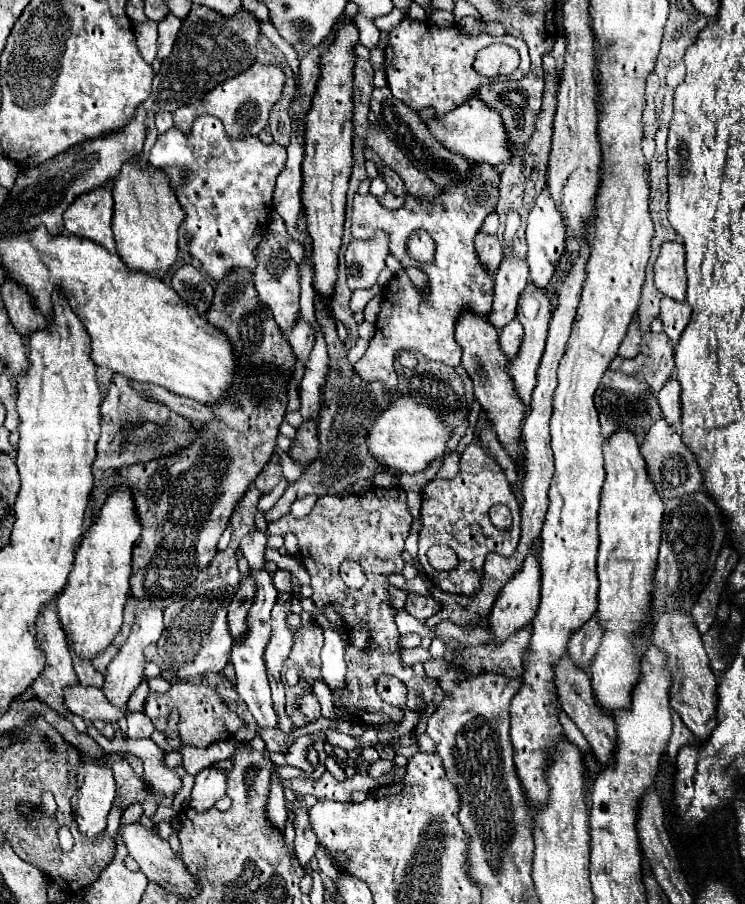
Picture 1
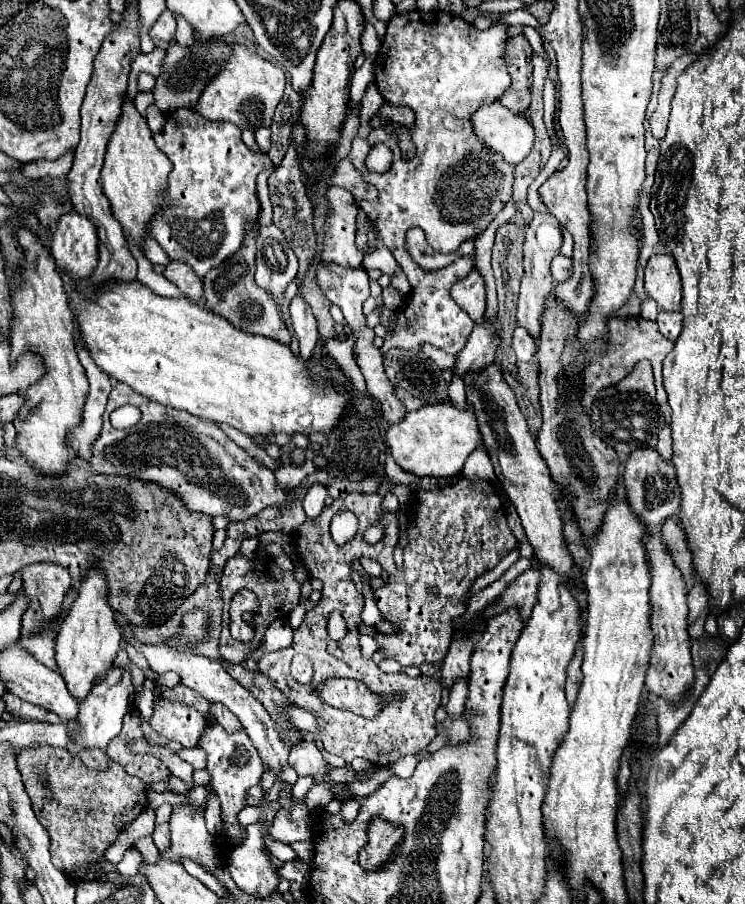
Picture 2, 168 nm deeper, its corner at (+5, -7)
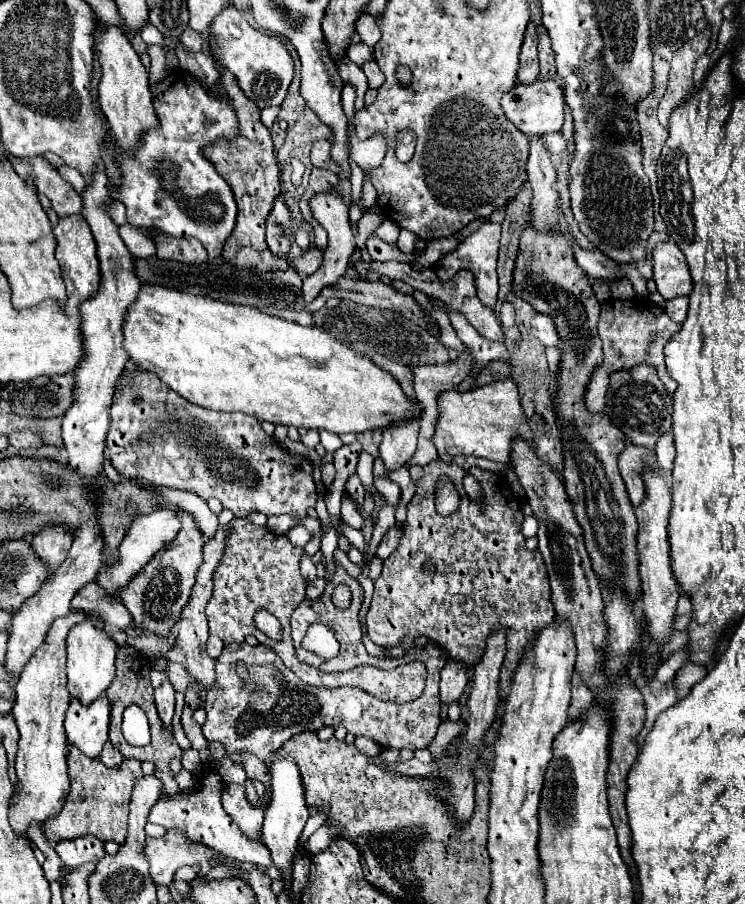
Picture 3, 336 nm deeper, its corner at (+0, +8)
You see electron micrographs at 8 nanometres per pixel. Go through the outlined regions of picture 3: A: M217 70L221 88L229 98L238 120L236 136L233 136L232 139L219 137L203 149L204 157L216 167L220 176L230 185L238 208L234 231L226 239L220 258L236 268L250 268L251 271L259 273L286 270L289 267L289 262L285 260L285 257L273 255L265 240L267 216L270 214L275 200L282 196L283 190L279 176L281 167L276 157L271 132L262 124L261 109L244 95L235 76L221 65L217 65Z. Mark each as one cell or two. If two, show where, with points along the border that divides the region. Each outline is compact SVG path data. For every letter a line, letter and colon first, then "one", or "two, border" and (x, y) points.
A: one

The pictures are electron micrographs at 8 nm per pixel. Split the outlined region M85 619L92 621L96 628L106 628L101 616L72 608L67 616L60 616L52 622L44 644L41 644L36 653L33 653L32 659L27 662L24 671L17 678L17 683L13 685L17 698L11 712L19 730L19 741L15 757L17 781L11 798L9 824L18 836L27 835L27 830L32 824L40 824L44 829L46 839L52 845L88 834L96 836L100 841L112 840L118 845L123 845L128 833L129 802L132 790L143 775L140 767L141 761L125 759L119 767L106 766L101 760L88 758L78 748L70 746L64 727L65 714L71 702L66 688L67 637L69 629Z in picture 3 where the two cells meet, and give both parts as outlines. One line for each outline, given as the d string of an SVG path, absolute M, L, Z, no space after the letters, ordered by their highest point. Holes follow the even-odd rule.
M72 608L67 616L60 616L52 622L44 644L33 653L13 685L17 698L11 712L19 730L19 741L15 757L17 781L11 798L9 824L18 836L27 835L28 828L34 823L44 825L47 820L55 818L70 793L67 766L70 745L64 727L65 714L71 702L66 688L66 645L69 629L85 619L92 621L96 628L106 628L101 616Z
M70 746L67 753L67 766L70 780L70 793L66 796L66 801L61 808L61 812L55 818L47 820L42 825L46 839L50 843L56 844L63 840L79 838L79 836L87 836L92 834L100 841L109 841L123 845L128 833L129 822L129 802L135 784L139 778L142 778L141 761L138 759L125 759L119 767L109 767L99 759L88 758L82 752Z

